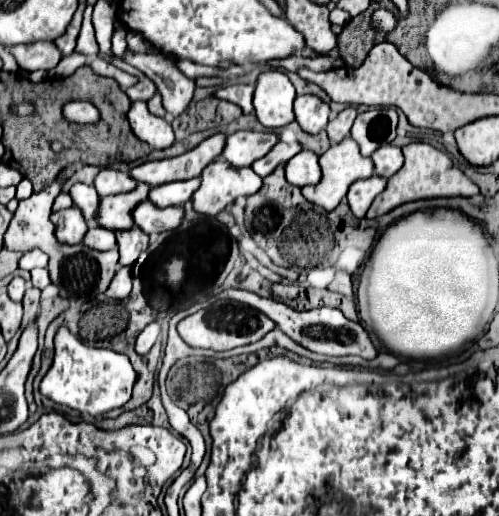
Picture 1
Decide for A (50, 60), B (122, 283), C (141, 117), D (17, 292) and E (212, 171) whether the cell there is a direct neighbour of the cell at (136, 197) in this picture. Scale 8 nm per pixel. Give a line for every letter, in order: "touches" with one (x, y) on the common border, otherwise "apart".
A: apart
B: apart
C: apart
D: apart
E: apart

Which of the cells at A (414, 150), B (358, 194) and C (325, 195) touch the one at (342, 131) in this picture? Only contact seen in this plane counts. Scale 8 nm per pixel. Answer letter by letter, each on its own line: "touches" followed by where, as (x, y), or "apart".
A: apart
B: apart
C: touches (341, 140)

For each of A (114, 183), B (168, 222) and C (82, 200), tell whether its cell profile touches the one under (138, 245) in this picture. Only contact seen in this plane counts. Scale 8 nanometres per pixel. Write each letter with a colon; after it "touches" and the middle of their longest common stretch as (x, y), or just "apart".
A: apart
B: touches (142, 229)
C: apart

